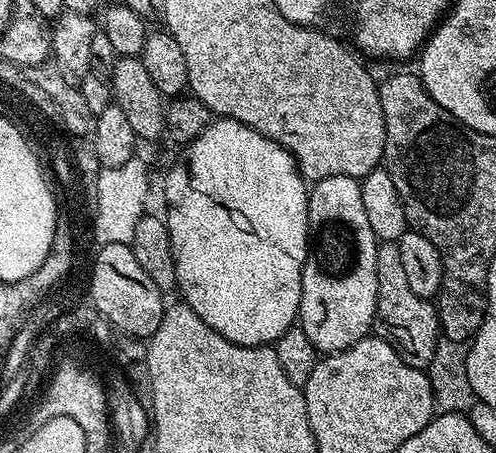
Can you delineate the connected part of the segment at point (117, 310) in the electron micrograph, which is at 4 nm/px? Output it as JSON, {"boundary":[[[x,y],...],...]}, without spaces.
{"boundary":[[[109,243],[99,245],[97,251],[99,254],[91,265],[89,301],[98,309],[103,309],[102,314],[109,319],[109,326],[128,333],[128,338],[150,339],[157,331],[157,323],[161,323],[165,308],[164,294],[159,292],[157,283],[145,275],[145,270],[141,263],[137,263],[137,255],[133,255],[130,245]]]}

